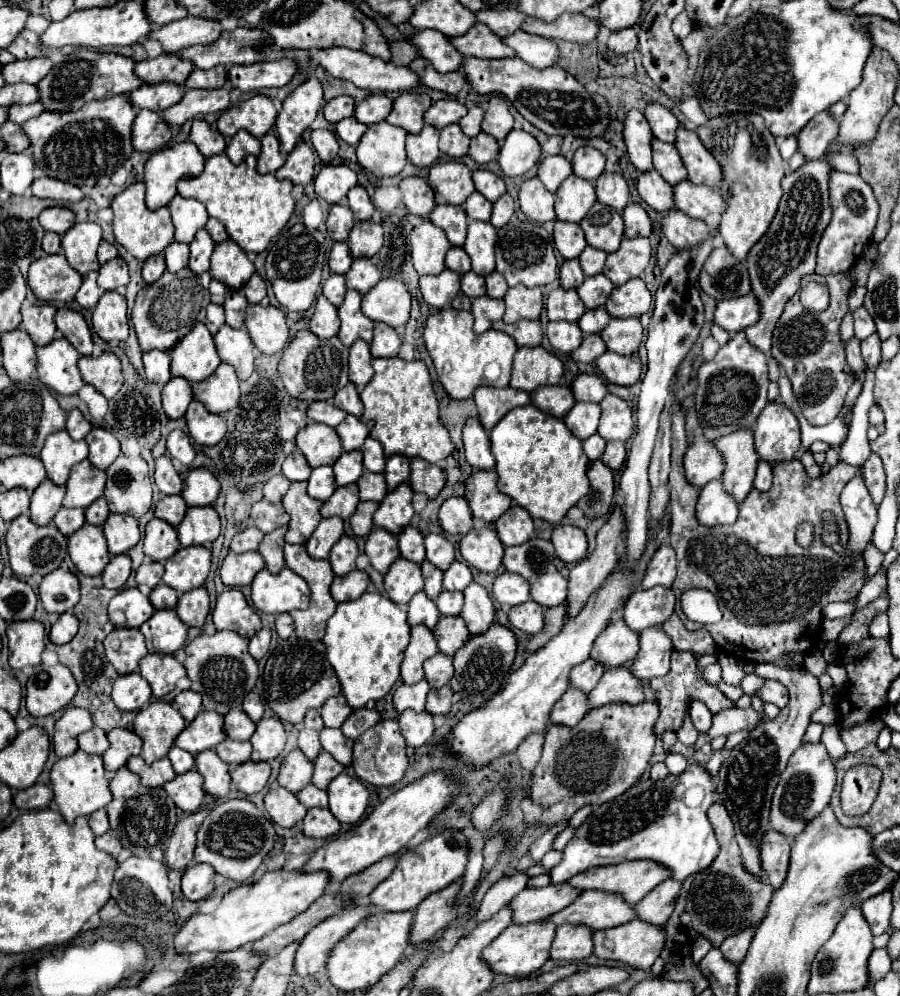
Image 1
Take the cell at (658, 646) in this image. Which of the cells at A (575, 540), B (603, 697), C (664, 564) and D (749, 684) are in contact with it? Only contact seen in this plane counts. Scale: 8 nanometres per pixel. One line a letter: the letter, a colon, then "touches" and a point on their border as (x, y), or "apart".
A: apart
B: touches (632, 675)
C: apart
D: apart

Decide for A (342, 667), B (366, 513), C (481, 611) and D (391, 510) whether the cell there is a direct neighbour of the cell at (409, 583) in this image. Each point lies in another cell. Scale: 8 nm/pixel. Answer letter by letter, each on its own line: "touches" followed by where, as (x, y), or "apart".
A: touches (393, 601)
B: apart
C: apart
D: apart

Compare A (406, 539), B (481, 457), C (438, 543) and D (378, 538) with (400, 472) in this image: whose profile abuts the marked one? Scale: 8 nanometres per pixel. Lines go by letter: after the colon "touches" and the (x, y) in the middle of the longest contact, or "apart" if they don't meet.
A: apart
B: apart
C: apart
D: apart

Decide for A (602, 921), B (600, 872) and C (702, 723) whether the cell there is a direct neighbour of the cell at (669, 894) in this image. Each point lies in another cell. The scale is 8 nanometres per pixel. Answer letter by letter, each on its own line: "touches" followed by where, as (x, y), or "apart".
A: touches (632, 911)
B: touches (649, 890)
C: apart

